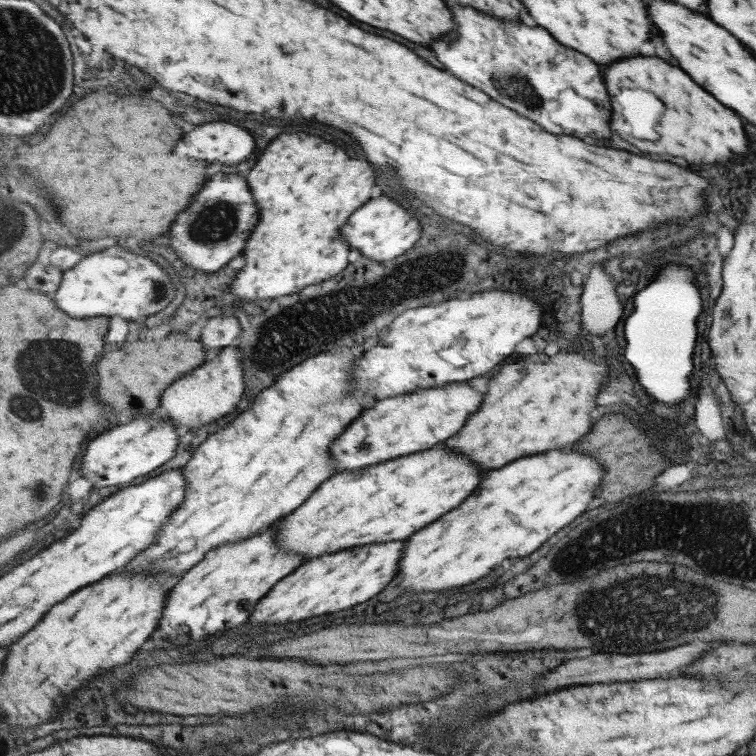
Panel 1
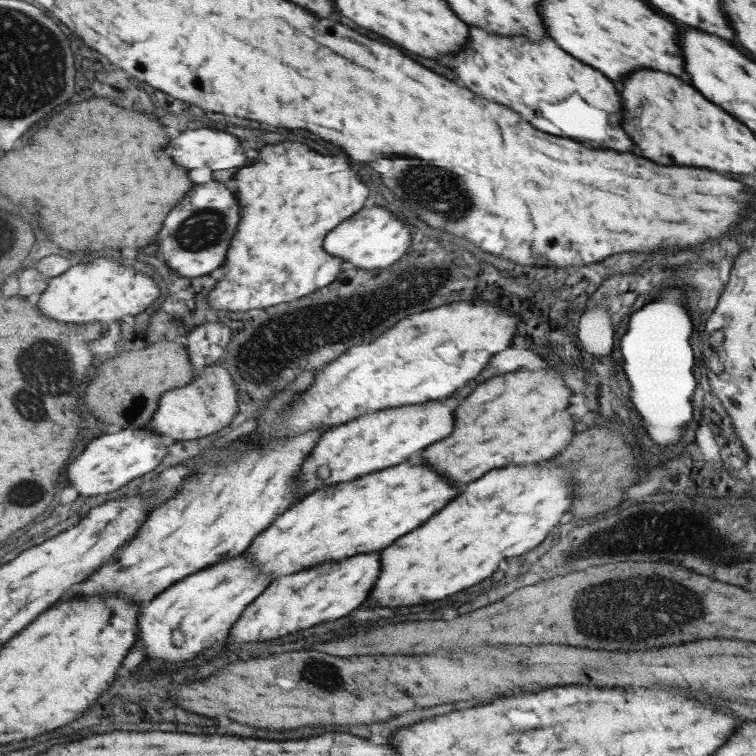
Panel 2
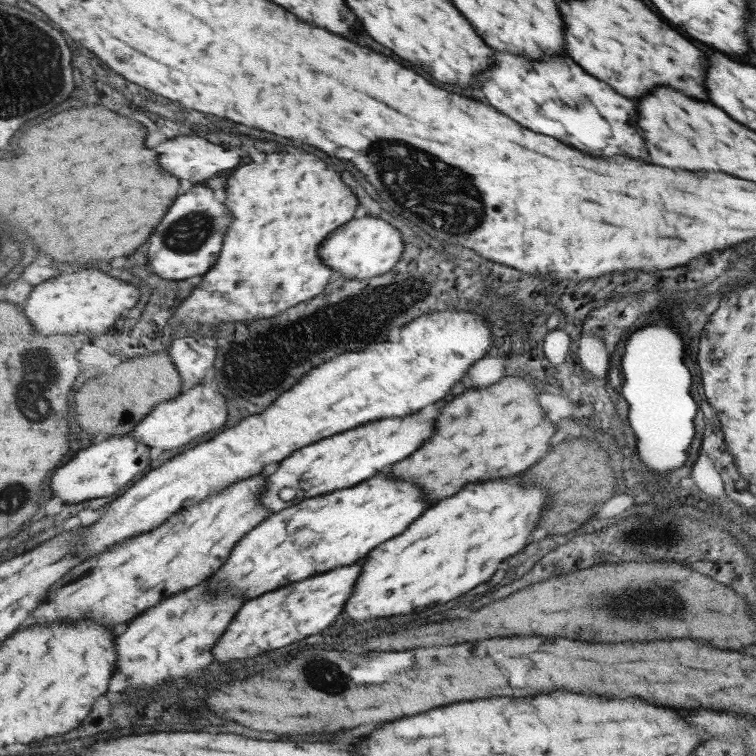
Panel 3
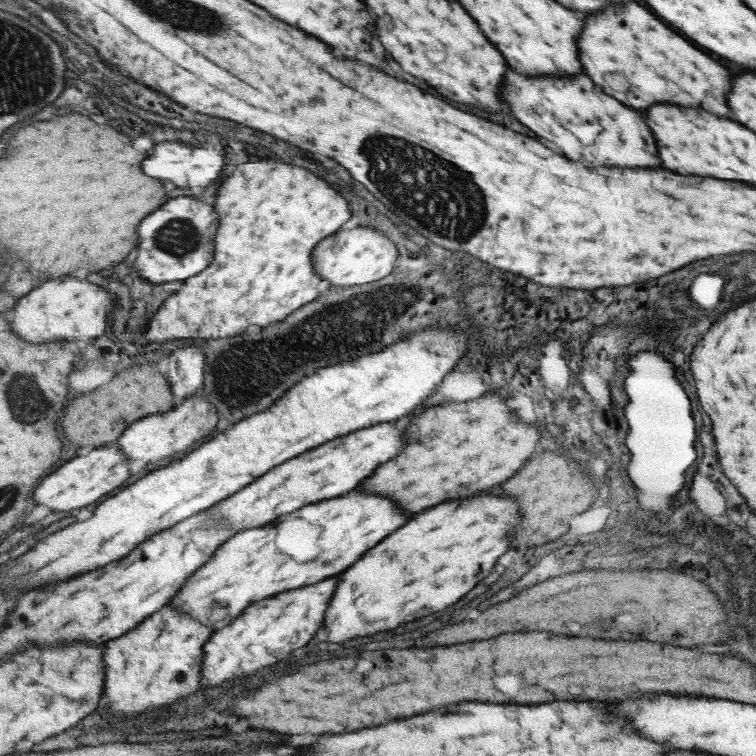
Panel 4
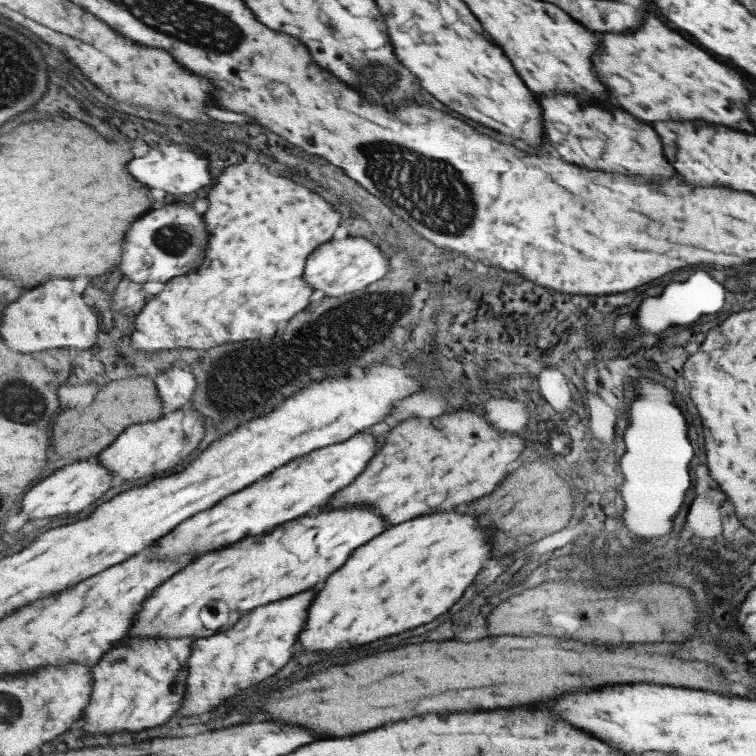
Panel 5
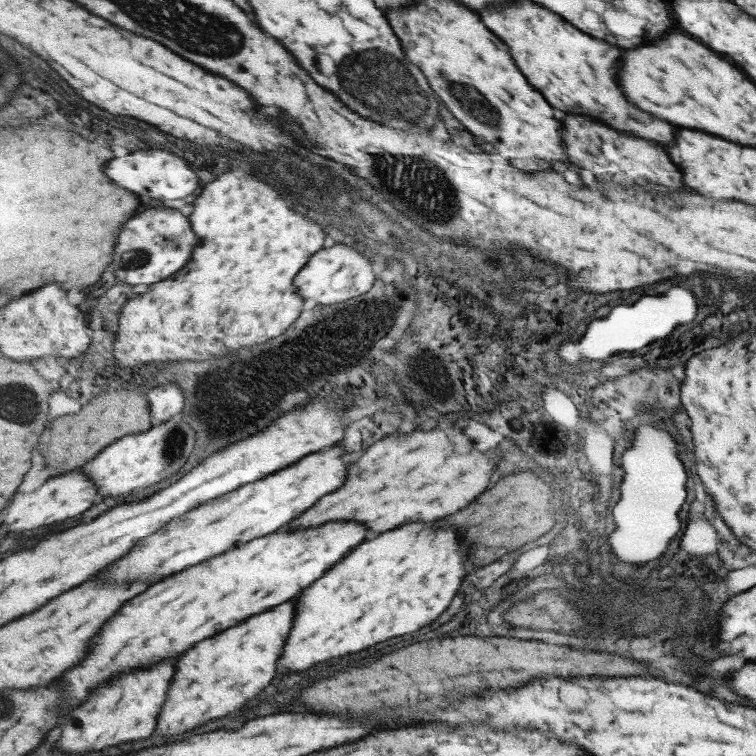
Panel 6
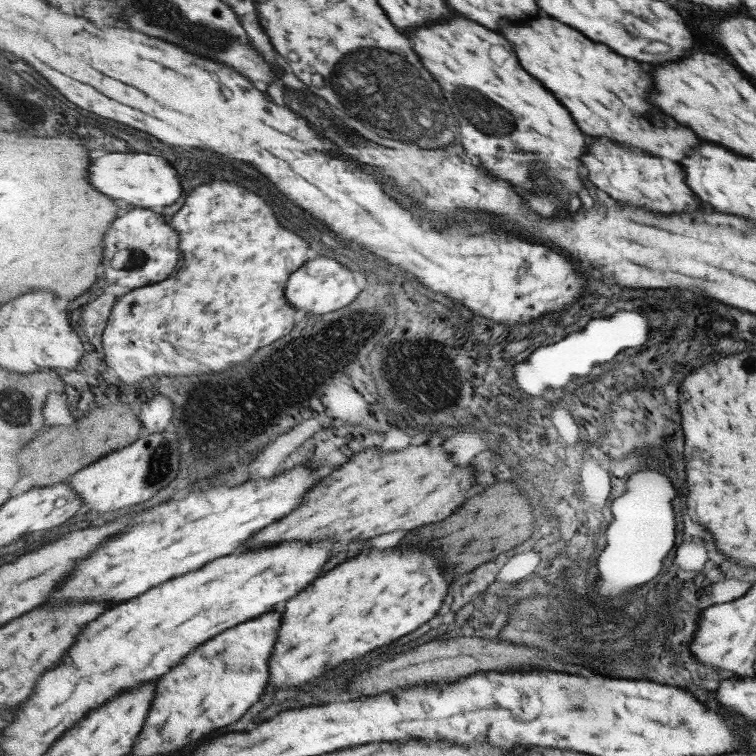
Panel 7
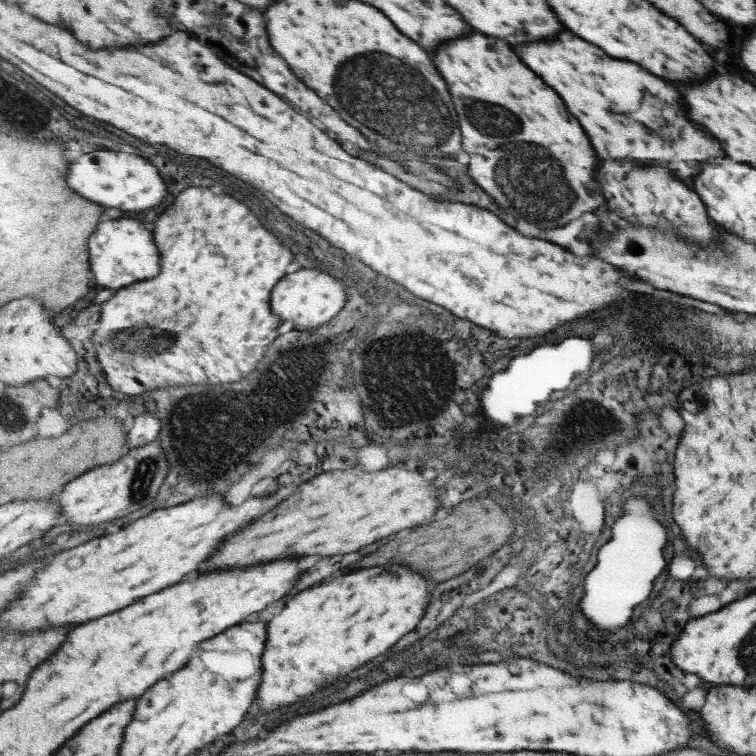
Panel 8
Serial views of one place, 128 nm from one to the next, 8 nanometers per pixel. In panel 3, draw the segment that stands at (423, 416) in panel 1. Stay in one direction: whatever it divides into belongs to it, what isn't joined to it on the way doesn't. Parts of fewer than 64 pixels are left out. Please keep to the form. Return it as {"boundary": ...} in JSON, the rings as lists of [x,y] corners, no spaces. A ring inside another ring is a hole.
{"boundary":[[[405,416],[405,418],[385,418],[369,422],[356,429],[324,438],[304,449],[296,450],[282,461],[278,465],[279,470],[271,472],[268,485],[264,488],[265,494],[260,501],[275,514],[305,500],[355,486],[363,480],[369,480],[383,468],[409,458],[413,452],[421,448],[425,440],[433,436],[433,432],[435,432],[433,420],[417,420],[415,416]],[[301,482],[310,482],[310,488],[303,491]]]}

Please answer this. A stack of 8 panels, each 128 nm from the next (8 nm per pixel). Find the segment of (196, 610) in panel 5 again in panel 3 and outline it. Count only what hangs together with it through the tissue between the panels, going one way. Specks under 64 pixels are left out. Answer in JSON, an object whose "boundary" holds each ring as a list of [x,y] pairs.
{"boundary":[[[379,474],[369,478],[369,482],[361,482],[353,488],[336,490],[327,495],[311,498],[279,511],[267,517],[251,533],[247,534],[224,565],[221,565],[208,579],[210,592],[234,592],[244,598],[254,599],[265,592],[277,590],[291,582],[301,582],[319,572],[329,572],[341,566],[351,566],[365,558],[379,544],[403,534],[427,508],[431,502],[423,496],[423,492],[411,482],[397,482],[389,474]]]}

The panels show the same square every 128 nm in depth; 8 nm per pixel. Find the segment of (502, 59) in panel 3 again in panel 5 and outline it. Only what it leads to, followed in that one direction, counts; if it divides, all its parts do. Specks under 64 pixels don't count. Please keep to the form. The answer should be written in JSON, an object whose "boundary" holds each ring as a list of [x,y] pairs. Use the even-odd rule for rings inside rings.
{"boundary":[[[559,94],[557,98],[541,98],[543,108],[543,122],[545,132],[551,138],[551,142],[559,148],[559,154],[565,156],[569,162],[575,162],[579,166],[591,168],[591,170],[603,170],[603,172],[619,172],[619,174],[639,174],[639,176],[673,176],[675,168],[669,164],[669,160],[663,154],[663,144],[659,134],[647,126],[641,124],[635,116],[621,110],[609,110],[605,106],[591,106],[581,100],[573,100],[573,96]],[[583,136],[601,136],[601,148],[597,152],[589,152],[583,144]]]}

